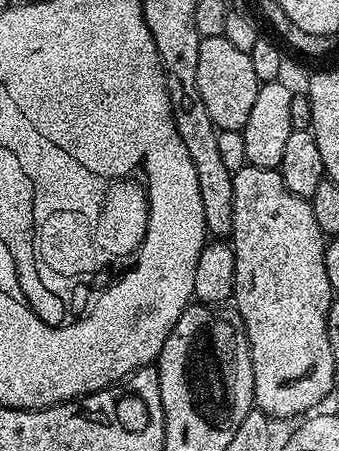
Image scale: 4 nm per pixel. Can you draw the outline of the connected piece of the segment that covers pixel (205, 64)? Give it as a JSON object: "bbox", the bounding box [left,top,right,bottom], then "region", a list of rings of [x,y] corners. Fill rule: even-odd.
{"bbox":[197,37,260,131],"region":[[[205,37],[199,42],[197,51],[197,91],[201,91],[201,103],[209,111],[216,130],[241,131],[249,123],[249,111],[257,99],[260,87],[257,74],[253,72],[253,59],[250,53],[241,51],[221,37]]]}

